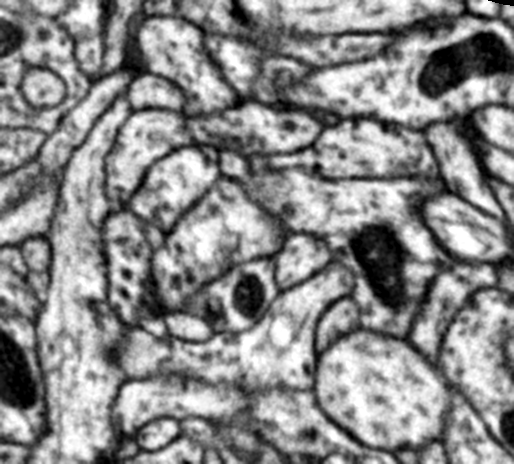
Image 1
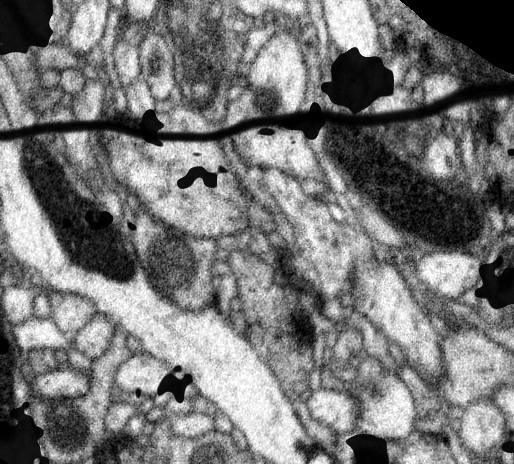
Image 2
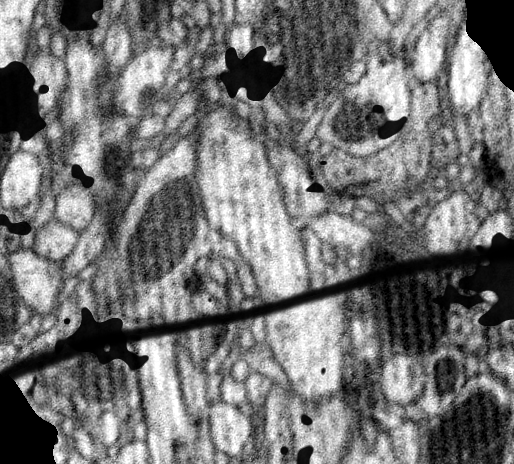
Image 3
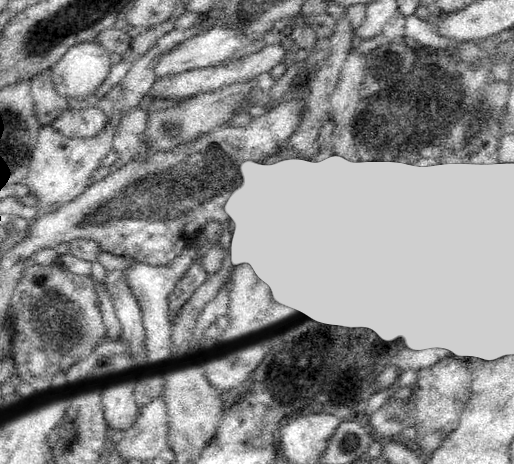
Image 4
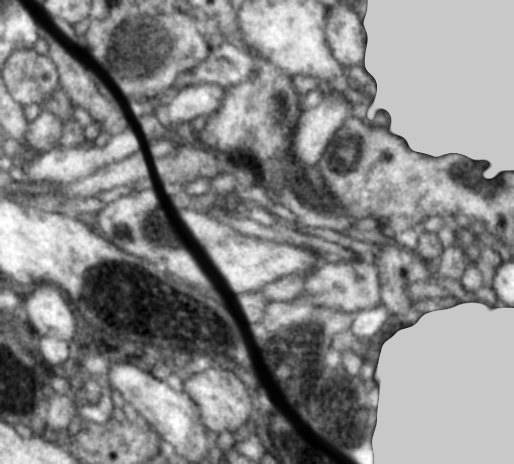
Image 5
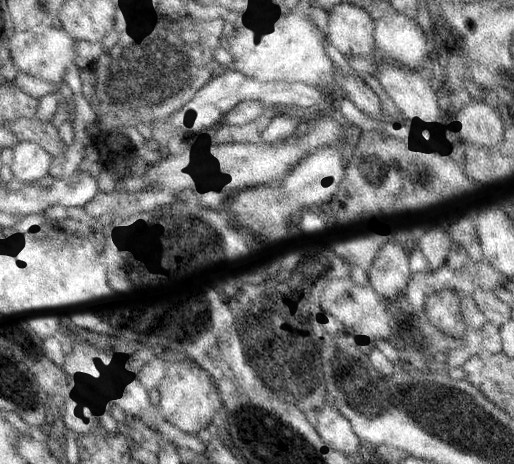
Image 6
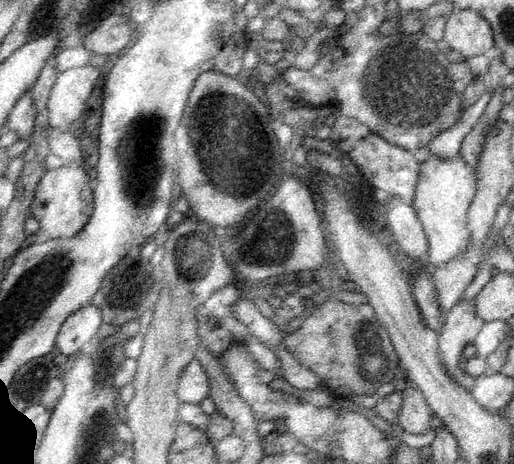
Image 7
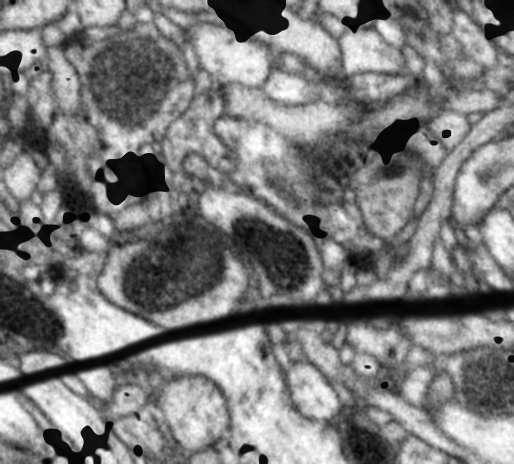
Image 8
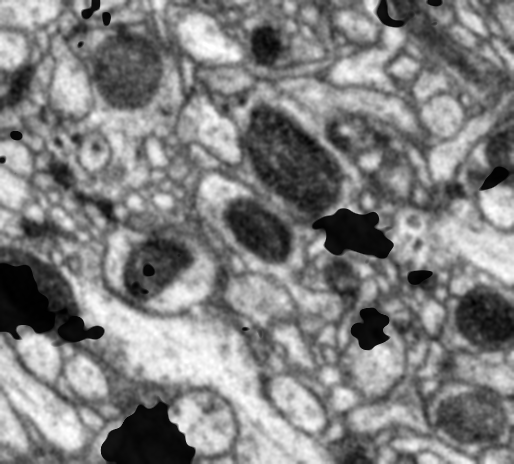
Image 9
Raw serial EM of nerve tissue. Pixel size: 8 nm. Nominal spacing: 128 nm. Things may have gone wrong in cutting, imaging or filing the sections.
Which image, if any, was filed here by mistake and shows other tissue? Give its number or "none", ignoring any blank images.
1

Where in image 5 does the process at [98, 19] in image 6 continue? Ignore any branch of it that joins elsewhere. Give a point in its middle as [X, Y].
[74, 2]

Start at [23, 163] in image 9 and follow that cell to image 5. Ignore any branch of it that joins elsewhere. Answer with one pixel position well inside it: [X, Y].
[44, 132]

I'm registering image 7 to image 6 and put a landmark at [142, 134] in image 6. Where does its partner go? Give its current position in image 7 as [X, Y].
[348, 99]

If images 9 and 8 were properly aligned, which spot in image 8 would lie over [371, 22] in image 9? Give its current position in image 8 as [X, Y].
[375, 35]

